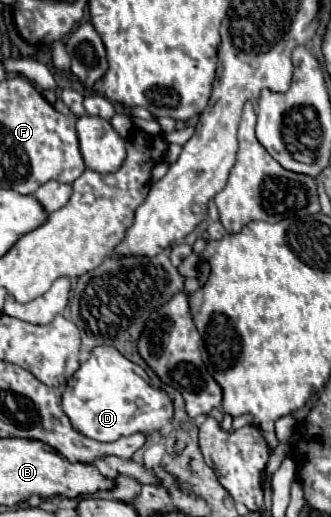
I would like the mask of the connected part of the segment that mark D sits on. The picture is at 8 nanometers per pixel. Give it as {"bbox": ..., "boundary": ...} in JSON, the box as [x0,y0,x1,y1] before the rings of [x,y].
{"bbox":[62,347,174,443],"boundary":[[[114,347],[92,349],[88,361],[70,377],[62,395],[62,409],[72,421],[72,427],[82,435],[108,443],[132,433],[154,433],[160,431],[174,415],[172,399],[162,391],[146,383],[132,369],[124,367],[124,357]]]}

